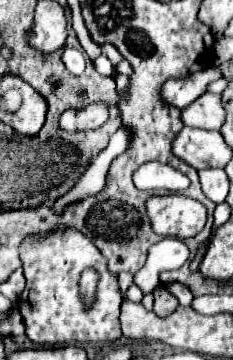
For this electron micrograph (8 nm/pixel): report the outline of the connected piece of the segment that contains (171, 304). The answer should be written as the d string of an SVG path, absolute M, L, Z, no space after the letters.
M154 289L154 313L160 317L168 317L178 307L178 299L170 295L166 289Z

